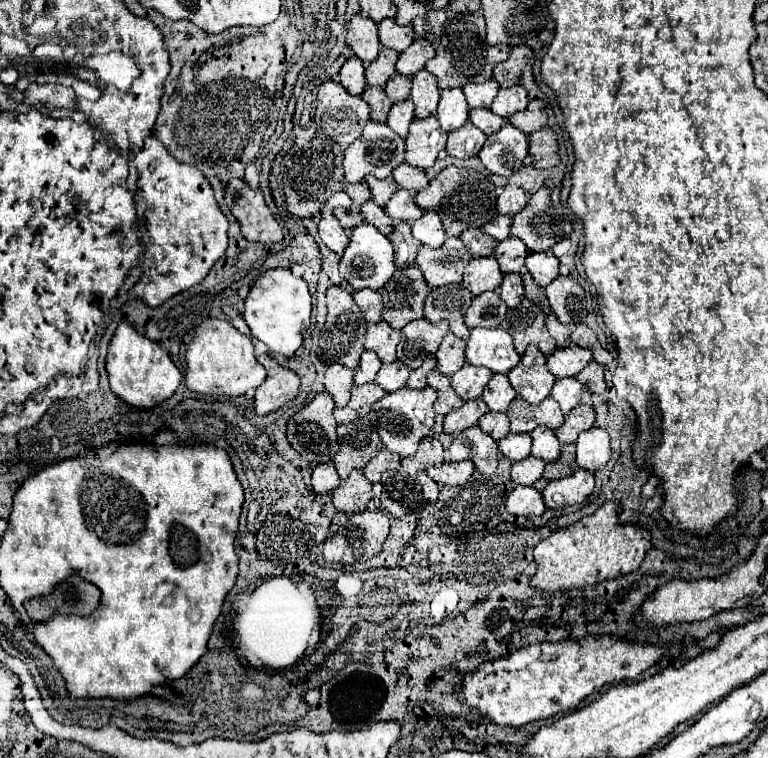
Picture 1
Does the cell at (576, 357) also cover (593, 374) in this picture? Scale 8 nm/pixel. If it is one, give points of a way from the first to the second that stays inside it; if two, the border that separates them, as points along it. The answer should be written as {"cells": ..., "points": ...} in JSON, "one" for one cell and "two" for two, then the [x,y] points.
{"cells":"two","points":[[576,376],[578,373],[581,373],[582,369],[585,369],[586,365],[589,365],[593,360]]}

